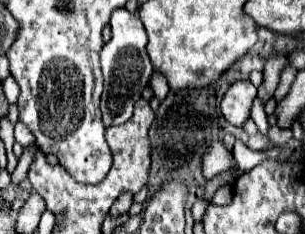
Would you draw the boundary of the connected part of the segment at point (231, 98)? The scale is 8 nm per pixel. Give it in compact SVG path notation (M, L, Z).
M236 81L228 87L222 97L220 109L228 123L242 127L246 119L250 119L250 107L256 99L256 87L250 81Z

